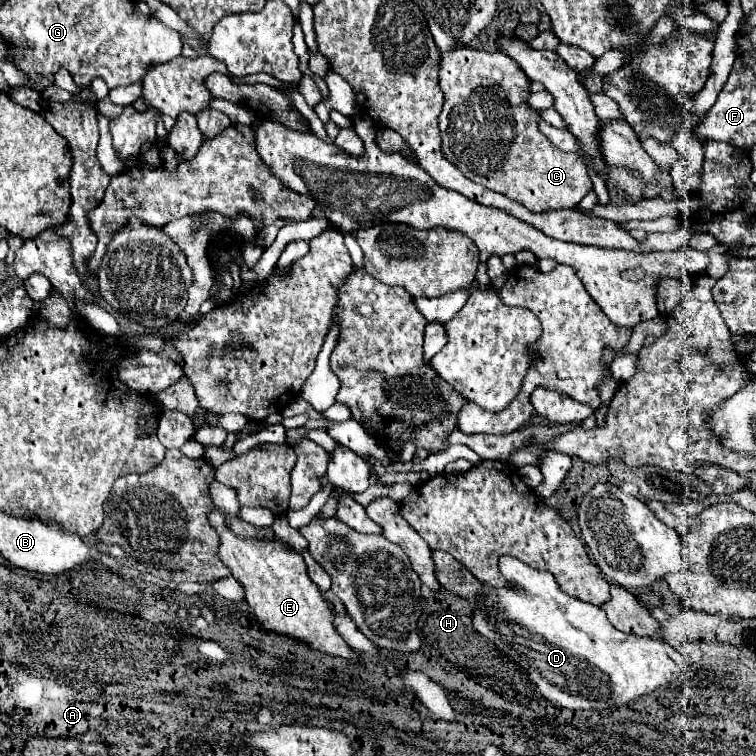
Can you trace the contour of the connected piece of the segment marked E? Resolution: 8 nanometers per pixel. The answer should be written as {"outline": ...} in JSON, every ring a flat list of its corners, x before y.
{"outline":[[219,482,211,484,211,498,217,512,209,514,211,526,221,534,219,556,229,566,231,576,243,586,245,600,249,604,249,616,259,624,263,632,273,632,303,642,307,648,329,654,333,658,343,658,347,662,359,664,359,654,341,638,335,630,335,612,331,604,321,596,321,590,309,580,303,556,291,552,283,542,259,542,241,540,225,526,225,516,237,516,239,502,233,488]]}

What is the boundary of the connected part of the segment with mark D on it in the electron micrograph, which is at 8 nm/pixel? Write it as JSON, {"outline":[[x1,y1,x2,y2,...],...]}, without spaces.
{"outline":[[501,556,499,570,511,582,511,586,485,586,481,608,473,616,473,626,491,642,505,644,511,650,509,656,519,660,521,666,529,670,531,680,549,702,569,710,603,710,623,706,639,696,651,694,653,690,665,688,683,678,689,664,685,656,661,640,637,638,617,630,611,626,599,606,585,604,577,598,571,598,569,594,563,594,551,572,539,572,513,556]]}

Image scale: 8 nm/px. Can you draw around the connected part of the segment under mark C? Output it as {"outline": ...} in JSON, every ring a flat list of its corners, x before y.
{"outline":[[459,48,445,52,441,56,439,84,445,92,443,112,439,116,441,136,443,136,443,154,449,158,469,180,487,186,503,196,523,204,531,212,563,210,575,208,581,198,593,190,587,166,573,152,559,150,537,128,539,114,531,110,525,100,529,96,529,78,525,72,519,72,517,64,509,66,509,56,499,52,481,52,475,48]]}

